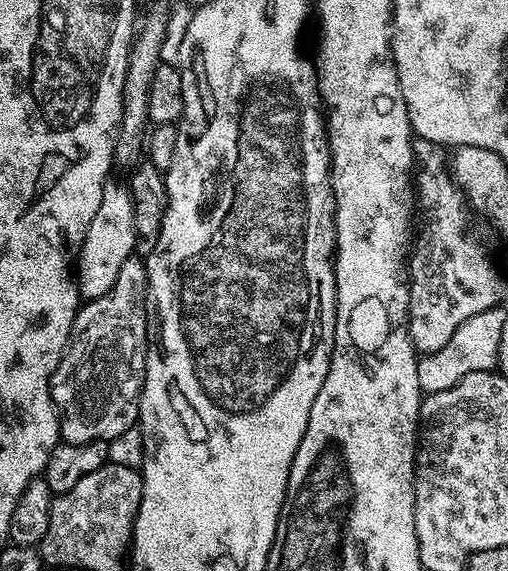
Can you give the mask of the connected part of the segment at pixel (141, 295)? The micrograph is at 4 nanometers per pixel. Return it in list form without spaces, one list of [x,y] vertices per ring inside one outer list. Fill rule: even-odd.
[[[134,256],[123,260],[115,288],[111,288],[107,296],[90,298],[78,309],[69,347],[55,368],[51,383],[64,441],[71,444],[108,442],[138,425],[137,404],[145,373],[150,306],[145,264]]]

